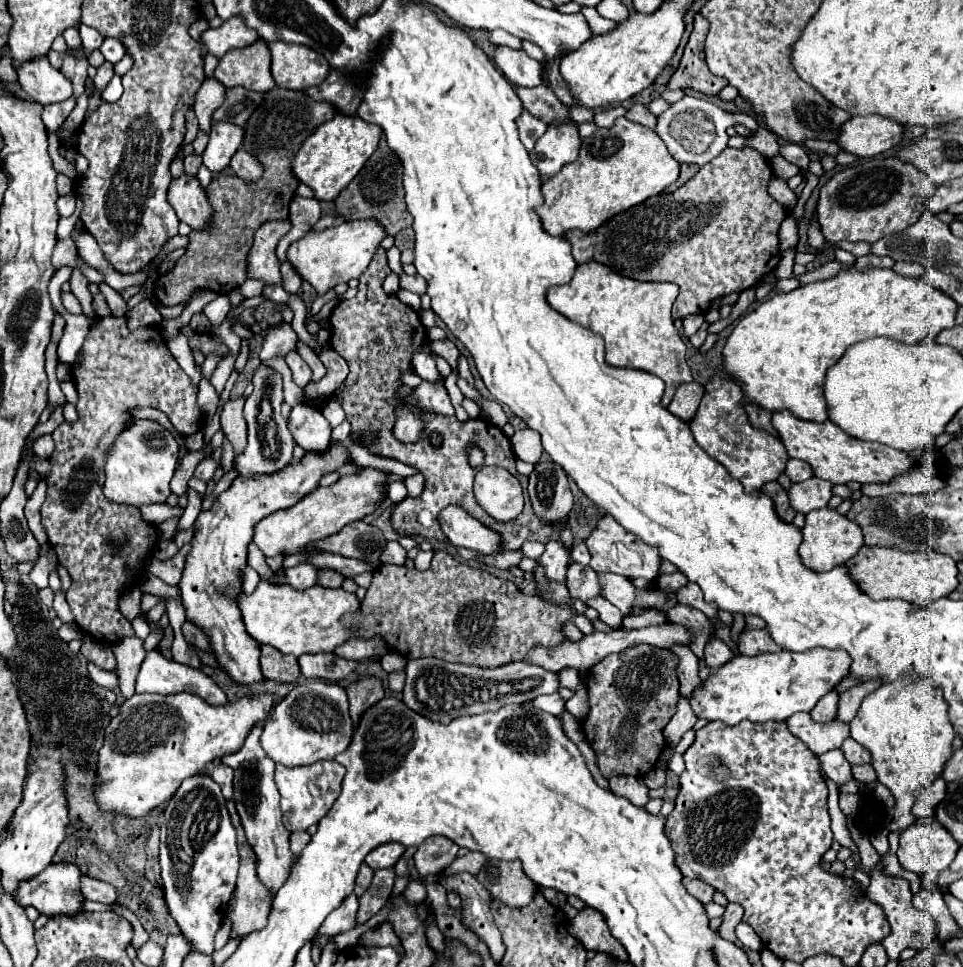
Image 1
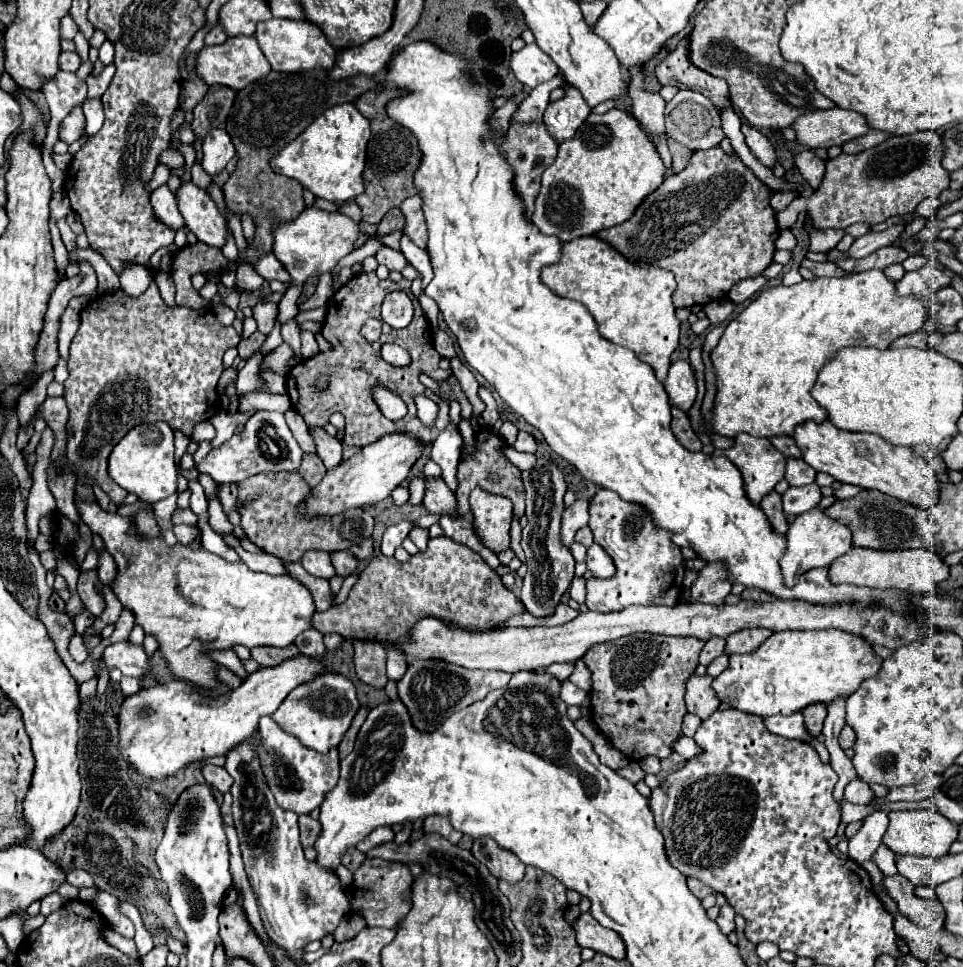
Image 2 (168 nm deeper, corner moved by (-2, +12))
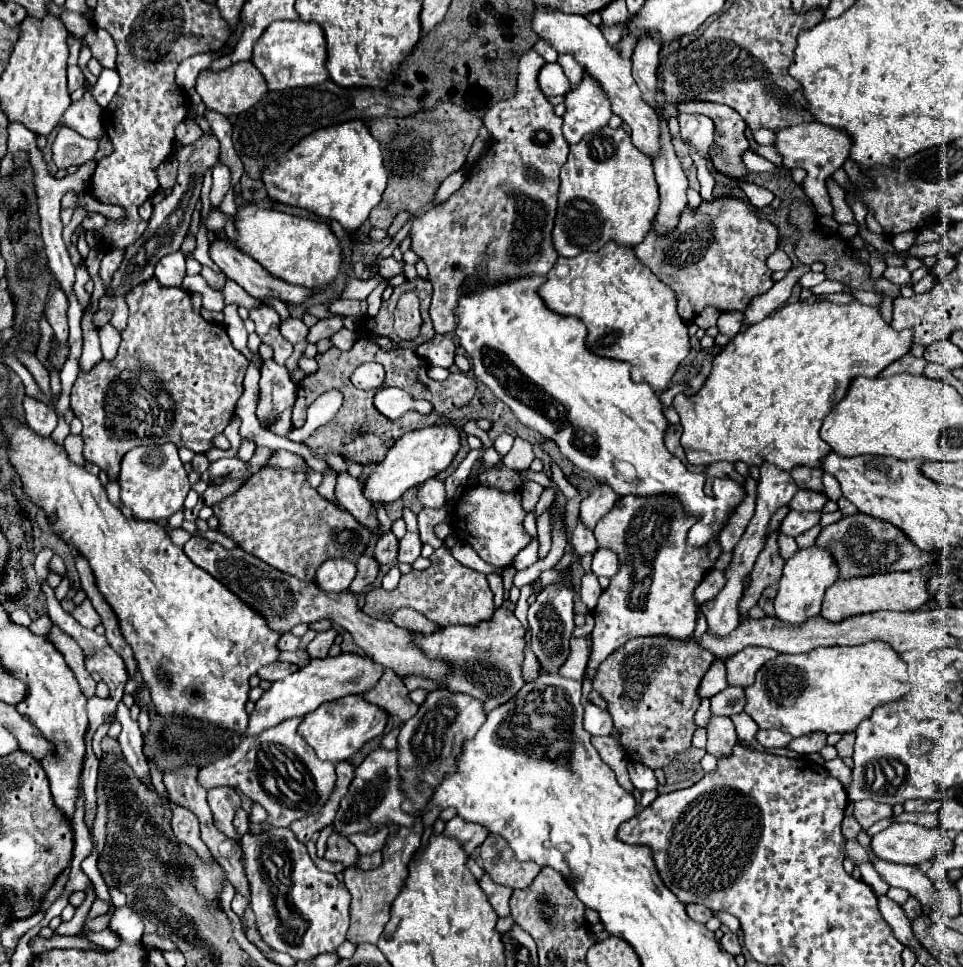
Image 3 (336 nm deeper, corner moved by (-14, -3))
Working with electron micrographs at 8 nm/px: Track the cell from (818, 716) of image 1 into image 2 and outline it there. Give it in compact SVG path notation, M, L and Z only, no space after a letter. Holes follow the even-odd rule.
M812 704L802 710L804 714L804 724L808 726L808 732L818 736L822 732L822 724L826 718L826 704Z

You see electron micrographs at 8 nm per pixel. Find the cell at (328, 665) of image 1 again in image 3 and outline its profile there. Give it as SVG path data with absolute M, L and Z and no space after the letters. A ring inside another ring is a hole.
M328 629L328 631L322 631L322 633L318 633L316 637L314 637L314 641L308 645L308 653L310 653L310 657L326 657L328 655L328 649L330 649L330 645L334 643L334 639L336 639L336 629Z

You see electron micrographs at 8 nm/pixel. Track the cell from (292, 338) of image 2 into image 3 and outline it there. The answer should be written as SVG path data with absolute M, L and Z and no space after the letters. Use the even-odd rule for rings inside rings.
M288 317L288 319L280 321L280 333L282 333L284 339L288 339L292 345L296 345L296 343L300 343L300 341L306 339L308 327L300 319Z

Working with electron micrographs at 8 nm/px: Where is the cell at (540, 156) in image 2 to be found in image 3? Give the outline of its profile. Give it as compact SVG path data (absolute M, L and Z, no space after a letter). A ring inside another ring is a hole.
M534 49L526 51L520 57L516 95L512 99L496 103L482 117L484 127L492 137L490 147L476 161L476 165L468 169L462 187L452 193L444 203L432 207L424 217L416 219L412 225L412 251L420 259L424 259L428 267L428 281L434 287L430 319L434 323L436 333L444 335L456 329L458 323L454 309L458 307L460 297L468 289L468 279L498 285L512 279L546 275L558 259L558 253L552 243L552 229L558 207L558 173L560 167L566 163L568 143L562 135L562 119L556 117L552 105L538 87L538 71L544 63L546 61Z

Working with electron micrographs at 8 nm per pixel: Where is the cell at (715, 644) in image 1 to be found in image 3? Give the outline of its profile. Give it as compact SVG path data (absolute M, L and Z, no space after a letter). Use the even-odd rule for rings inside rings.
M714 661L712 667L706 671L706 675L700 681L698 687L698 697L700 699L710 699L716 693L720 693L722 689L726 689L726 671L724 671L724 663L722 661Z

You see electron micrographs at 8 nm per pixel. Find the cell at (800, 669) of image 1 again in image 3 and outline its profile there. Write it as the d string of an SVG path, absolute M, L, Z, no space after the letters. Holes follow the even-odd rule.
M882 641L856 647L818 647L810 653L784 655L764 663L752 687L746 687L746 713L760 729L780 729L792 737L814 731L850 733L882 703L908 695L910 683L902 657Z

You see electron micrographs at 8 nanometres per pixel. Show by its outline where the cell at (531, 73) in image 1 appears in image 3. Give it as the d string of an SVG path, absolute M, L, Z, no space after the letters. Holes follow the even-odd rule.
M546 63L540 69L538 85L546 97L550 95L566 95L570 91L570 81L564 75L562 67L558 63Z

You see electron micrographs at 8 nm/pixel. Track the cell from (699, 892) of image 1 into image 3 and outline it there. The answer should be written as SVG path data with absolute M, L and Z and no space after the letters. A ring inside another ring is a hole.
M686 905L686 913L688 913L688 917L692 919L692 921L696 921L696 923L706 923L710 917L712 917L712 911L708 911L708 907L704 907L704 905Z

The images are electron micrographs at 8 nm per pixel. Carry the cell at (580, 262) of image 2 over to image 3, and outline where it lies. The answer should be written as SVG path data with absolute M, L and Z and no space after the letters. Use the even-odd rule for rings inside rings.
M616 245L616 247L604 247L596 253L580 253L576 257L558 257L554 269L548 273L546 283L540 285L538 295L544 299L546 307L558 315L568 315L568 317L578 317L586 325L586 347L600 357L624 361L632 365L632 381L642 383L646 381L656 393L664 391L680 365L680 361L688 355L690 351L690 341L688 341L688 327L680 319L676 311L676 295L660 283L652 271L642 265L634 251L628 245ZM560 267L566 267L568 273L562 277L558 273Z

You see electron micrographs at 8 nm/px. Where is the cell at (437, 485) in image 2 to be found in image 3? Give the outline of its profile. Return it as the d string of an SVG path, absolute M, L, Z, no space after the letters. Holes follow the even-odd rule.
M432 477L426 479L420 487L418 487L418 501L424 507L442 507L446 505L446 491L444 491L444 481Z

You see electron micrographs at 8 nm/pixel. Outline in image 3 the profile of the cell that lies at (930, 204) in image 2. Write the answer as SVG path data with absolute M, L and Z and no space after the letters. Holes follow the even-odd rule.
M914 231L908 233L900 233L892 237L892 245L896 251L908 251L914 245Z

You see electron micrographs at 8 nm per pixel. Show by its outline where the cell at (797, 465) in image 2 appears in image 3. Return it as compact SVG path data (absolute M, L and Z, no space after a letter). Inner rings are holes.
M800 489L794 495L794 499L788 503L788 507L792 511L822 511L826 501L828 499L824 495L820 495L820 493L816 493L816 491L804 491L804 489Z

